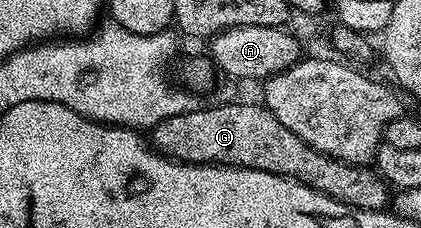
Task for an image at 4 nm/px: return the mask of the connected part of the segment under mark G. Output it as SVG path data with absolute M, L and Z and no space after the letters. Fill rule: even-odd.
M261 102L222 103L207 111L195 109L168 121L160 121L149 132L155 151L180 163L247 167L283 175L300 181L328 197L362 211L380 211L391 202L392 191L377 170L366 165L345 163L328 157L312 145L300 141L292 129L284 129L280 121Z

